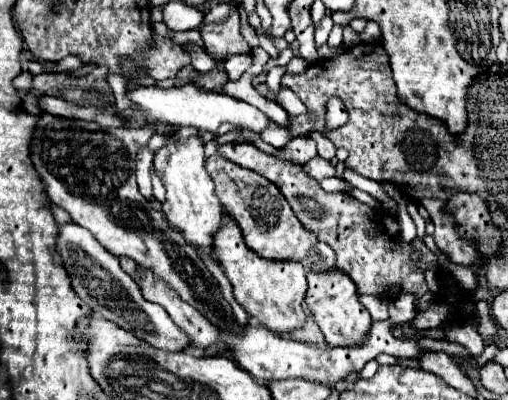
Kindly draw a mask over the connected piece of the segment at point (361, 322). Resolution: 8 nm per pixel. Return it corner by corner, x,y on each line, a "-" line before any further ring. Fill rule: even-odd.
341,269
337,271
309,271
307,273
307,309
313,313
317,325
321,327
327,343
331,347
343,347
353,343
363,343
365,335
371,329
371,317
369,311
359,303
359,293
355,283
347,273

